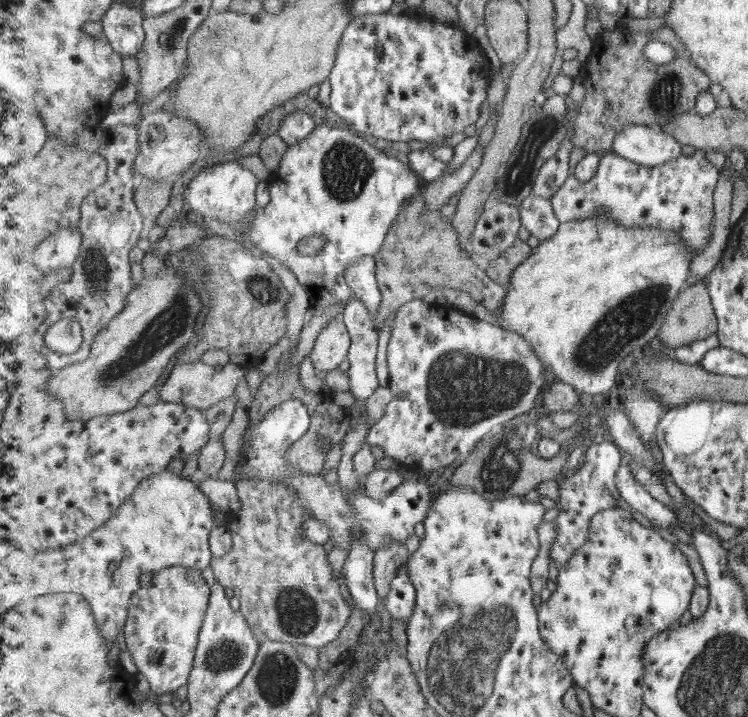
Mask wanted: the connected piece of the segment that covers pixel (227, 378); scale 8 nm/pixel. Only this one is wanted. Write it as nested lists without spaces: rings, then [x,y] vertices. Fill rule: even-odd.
[[[200,360],[190,363],[173,365],[168,379],[164,385],[159,388],[162,401],[168,403],[183,403],[185,406],[197,407],[203,411],[209,407],[221,402],[224,398],[231,396],[236,392],[240,385],[240,380],[244,378],[247,367],[234,365],[231,362],[217,371],[213,365],[209,366],[201,363]]]

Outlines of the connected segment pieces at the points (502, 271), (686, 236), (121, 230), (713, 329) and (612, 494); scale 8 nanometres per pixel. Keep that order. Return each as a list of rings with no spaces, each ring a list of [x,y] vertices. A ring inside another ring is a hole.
[[[518,238],[514,245],[507,249],[497,260],[489,262],[486,273],[500,285],[507,287],[511,284],[512,274],[524,260],[530,257],[532,248],[526,240]]]
[[[614,151],[602,154],[600,165],[587,182],[578,179],[573,172],[551,199],[555,218],[560,223],[584,220],[596,216],[599,211],[609,211],[610,218],[618,224],[634,228],[648,226],[660,230],[678,230],[682,246],[701,254],[709,248],[715,230],[715,204],[713,194],[719,182],[719,168],[707,161],[705,151],[670,160],[654,167],[644,167]]]
[[[120,123],[106,128],[105,131],[107,134],[96,153],[103,156],[107,162],[107,180],[103,186],[98,186],[83,200],[81,220],[77,224],[83,237],[81,254],[76,258],[75,266],[71,266],[75,268],[75,274],[72,274],[71,284],[67,286],[67,294],[63,294],[63,300],[71,302],[71,306],[67,306],[67,318],[79,319],[84,328],[83,345],[76,354],[65,355],[43,348],[49,368],[48,374],[58,372],[71,363],[87,360],[95,338],[98,338],[100,332],[117,314],[123,312],[127,306],[127,297],[133,290],[129,252],[137,247],[138,238],[142,236],[144,229],[143,216],[139,214],[133,200],[138,179],[132,171],[135,159],[140,153],[141,131],[135,125]],[[109,258],[113,258],[115,262],[107,262]],[[103,268],[119,268],[119,270],[103,270]]]
[[[698,280],[688,288],[684,288],[676,298],[673,308],[666,316],[666,322],[657,334],[656,345],[667,348],[668,351],[689,346],[693,342],[703,341],[718,332],[718,316],[714,307],[708,284],[703,280]]]
[[[613,440],[591,444],[575,472],[558,484],[557,504],[560,506],[560,511],[555,518],[558,534],[552,543],[549,556],[555,561],[559,570],[567,567],[573,555],[587,543],[594,516],[602,510],[617,507],[619,498],[622,498],[622,492],[618,487],[618,472],[624,461],[626,454]]]

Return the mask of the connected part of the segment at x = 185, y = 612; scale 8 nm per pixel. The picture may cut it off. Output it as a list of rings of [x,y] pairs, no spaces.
[[[183,566],[162,569],[151,578],[151,586],[143,586],[132,599],[125,628],[125,641],[132,660],[150,685],[150,692],[167,694],[188,685],[194,667],[194,658],[198,649],[199,635],[211,606],[212,587],[205,582],[203,572]]]

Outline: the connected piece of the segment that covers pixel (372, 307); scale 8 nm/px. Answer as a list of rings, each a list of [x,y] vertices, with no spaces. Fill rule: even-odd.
[[[374,255],[359,260],[345,272],[346,281],[354,290],[354,295],[361,299],[369,309],[372,318],[379,315],[383,302],[383,293],[376,277],[376,260]]]

